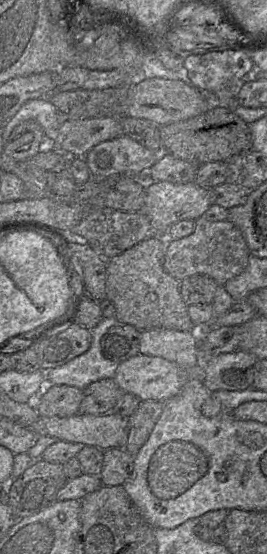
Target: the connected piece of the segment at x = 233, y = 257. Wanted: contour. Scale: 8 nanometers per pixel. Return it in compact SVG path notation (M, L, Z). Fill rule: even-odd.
M203 216L195 220L194 231L183 238L167 240L164 268L181 281L200 274L213 278L219 286L240 275L247 267L250 251L239 228L231 221L209 221Z

